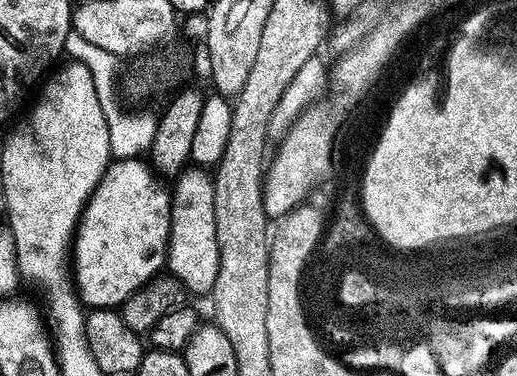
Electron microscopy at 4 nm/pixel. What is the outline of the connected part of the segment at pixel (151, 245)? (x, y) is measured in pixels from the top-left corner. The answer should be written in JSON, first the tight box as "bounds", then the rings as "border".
{"bounds":[72,157,171,309],"border":[[[138,157],[114,159],[106,166],[94,193],[86,200],[72,242],[72,281],[83,306],[96,309],[121,306],[142,285],[163,272],[167,264],[166,245],[170,242],[171,190],[161,184],[165,185],[153,168]]]}

